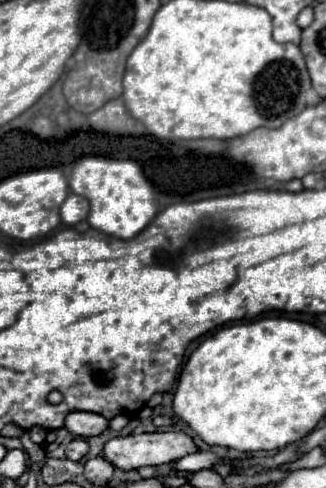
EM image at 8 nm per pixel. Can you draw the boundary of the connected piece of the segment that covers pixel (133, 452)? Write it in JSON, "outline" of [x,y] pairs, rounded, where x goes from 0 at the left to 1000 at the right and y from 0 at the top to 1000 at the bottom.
{"outline":[[[466,885],[466,889],[399,889],[399,893],[362,893],[344,898],[337,906],[325,906],[313,934],[368,963],[423,963],[436,955],[491,955],[491,951],[515,951],[515,947],[540,947],[552,939],[564,939],[571,930],[601,926],[601,910],[595,902],[564,889],[564,885]]]}

